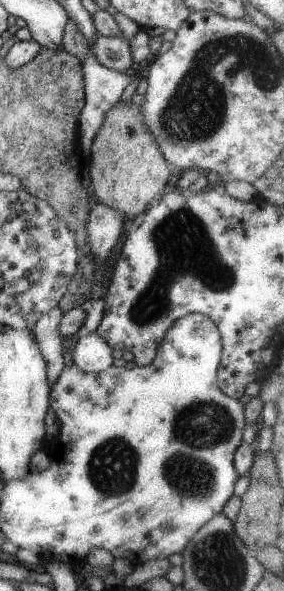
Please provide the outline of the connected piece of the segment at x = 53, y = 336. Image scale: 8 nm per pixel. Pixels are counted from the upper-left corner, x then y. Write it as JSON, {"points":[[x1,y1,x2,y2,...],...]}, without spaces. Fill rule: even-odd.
{"points":[[58,306,53,307,42,315,31,329,47,365,47,380,50,386,65,366,62,347,64,337,58,331,61,314]]}

